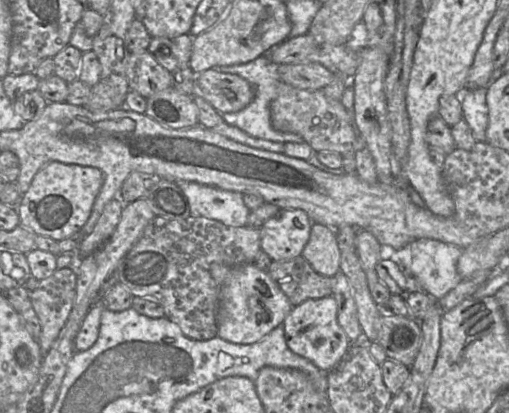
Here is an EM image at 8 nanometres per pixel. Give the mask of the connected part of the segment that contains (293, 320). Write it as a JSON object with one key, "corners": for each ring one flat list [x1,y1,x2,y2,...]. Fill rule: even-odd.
{"corners":[[330,295,319,299,308,299,300,305,293,306,282,325,288,348,293,353,310,360,324,372,332,370,351,345,338,324,337,304]]}

